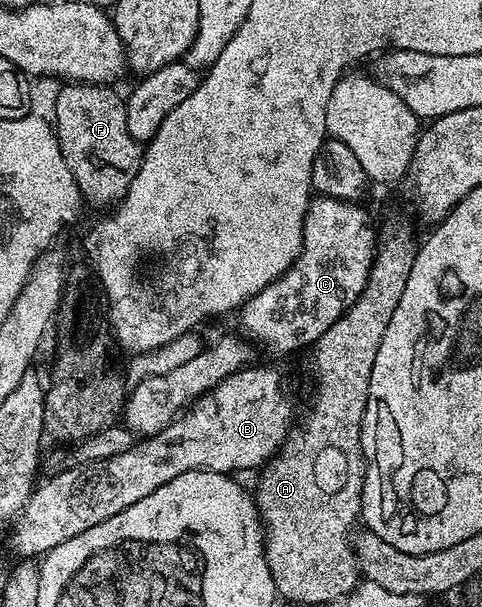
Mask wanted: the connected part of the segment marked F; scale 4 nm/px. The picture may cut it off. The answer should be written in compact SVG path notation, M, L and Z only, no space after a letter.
M70 82L63 86L66 87L54 102L52 117L60 152L87 203L117 204L128 192L132 180L136 180L143 152L143 147L128 132L123 95L118 95L110 84L95 86L93 82Z

